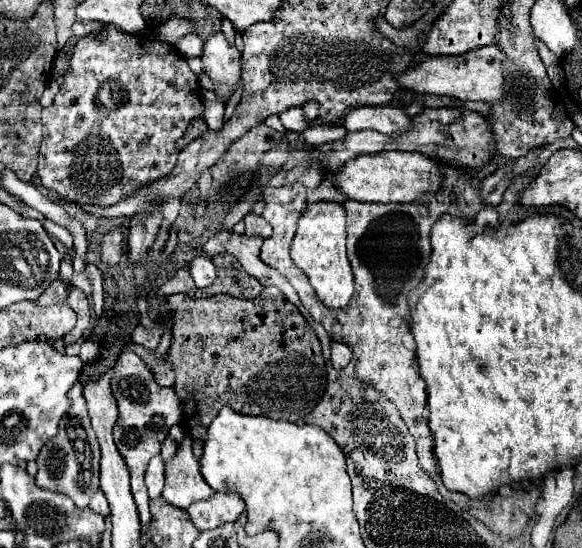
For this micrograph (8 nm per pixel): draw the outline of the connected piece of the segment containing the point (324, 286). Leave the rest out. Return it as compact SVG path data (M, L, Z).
M316 202L312 204L298 220L298 232L292 240L292 260L294 264L308 276L310 284L314 286L316 298L328 306L328 308L344 308L352 294L354 294L354 276L350 270L350 262L346 258L346 212L342 208L342 204L336 202Z

